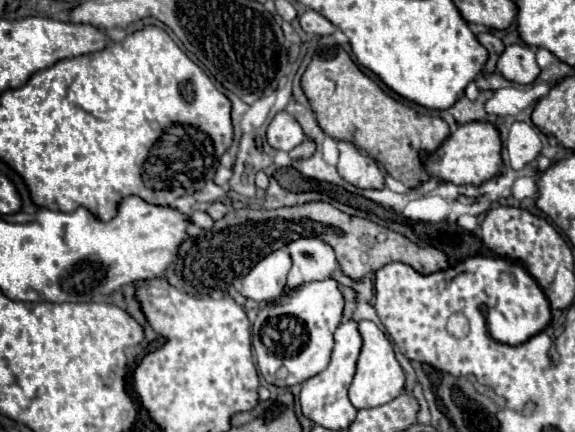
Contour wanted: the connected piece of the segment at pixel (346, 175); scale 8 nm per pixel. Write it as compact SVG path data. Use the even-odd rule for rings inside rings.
M344 140L338 142L338 150L340 150L338 172L344 180L354 184L356 188L382 188L384 186L380 166L370 154L362 152L352 142L344 142Z

